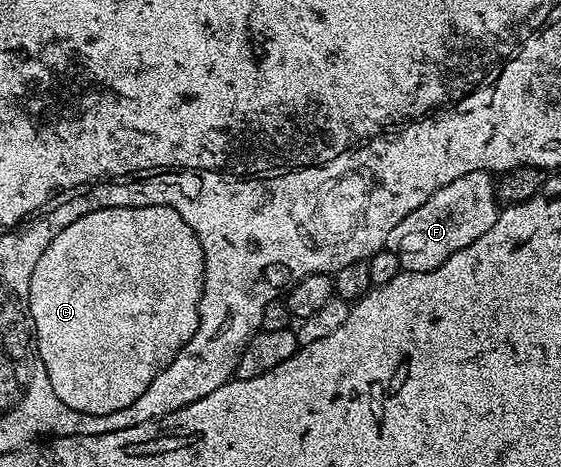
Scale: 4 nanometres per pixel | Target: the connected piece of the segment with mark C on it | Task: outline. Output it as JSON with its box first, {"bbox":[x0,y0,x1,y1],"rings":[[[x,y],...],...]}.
{"bbox":[29,206,203,416],"rings":[[[118,206],[117,208],[101,208],[97,212],[89,212],[69,228],[57,232],[53,240],[49,240],[49,248],[41,252],[41,260],[37,260],[37,268],[33,268],[33,276],[29,280],[29,312],[35,325],[35,343],[39,349],[41,360],[45,364],[45,372],[49,376],[49,384],[53,384],[53,392],[57,392],[57,400],[61,404],[69,404],[77,412],[85,412],[93,416],[105,416],[109,412],[121,412],[121,408],[129,408],[149,384],[164,370],[181,352],[183,345],[197,332],[199,327],[199,301],[203,295],[203,249],[189,224],[181,220],[179,213],[168,206]]]}

